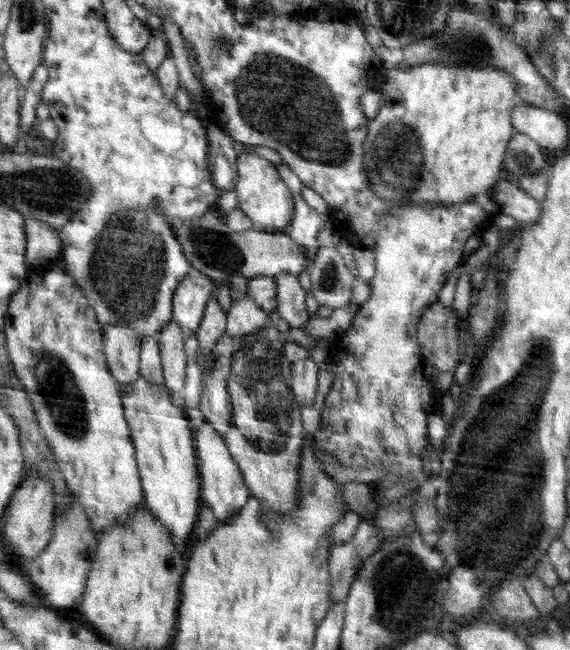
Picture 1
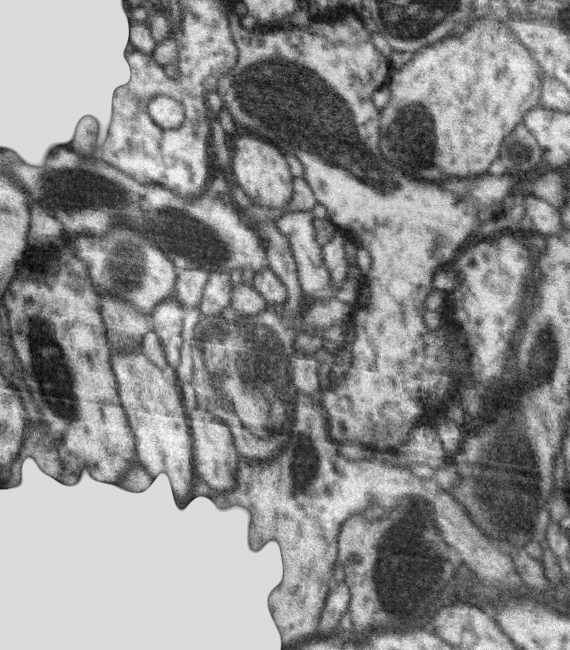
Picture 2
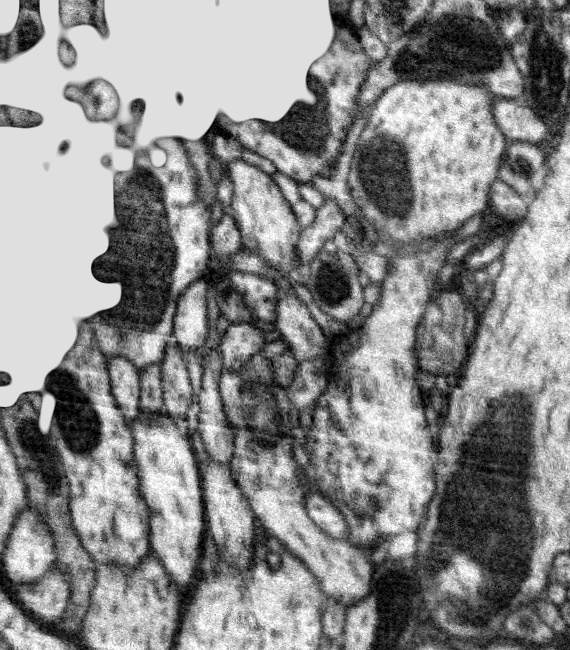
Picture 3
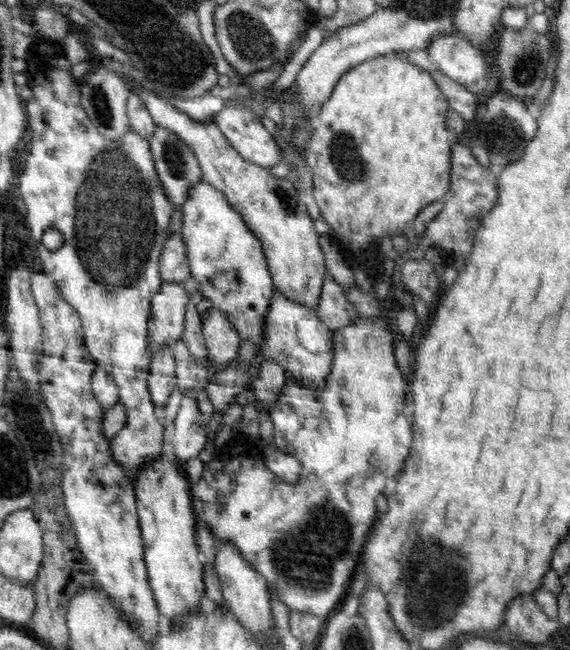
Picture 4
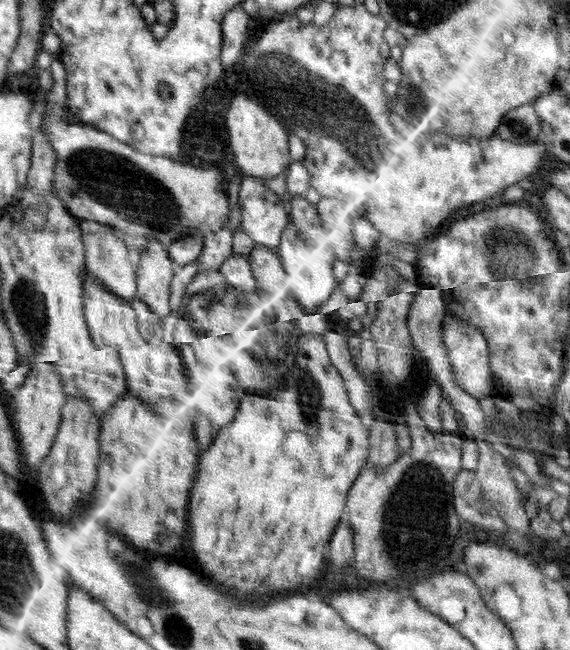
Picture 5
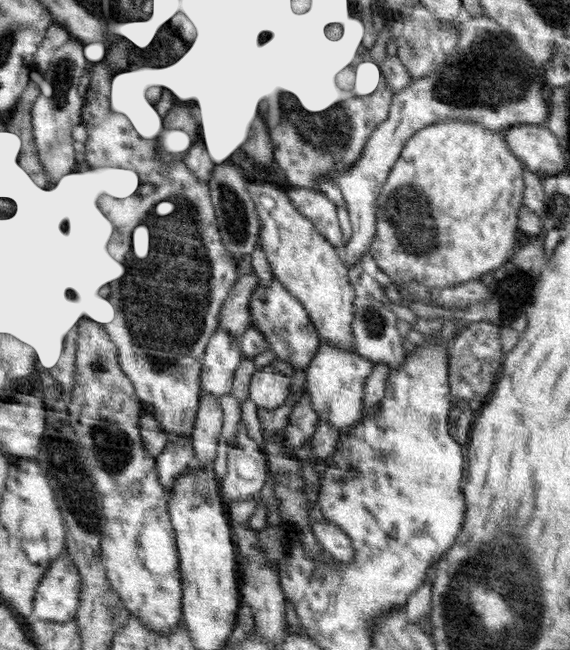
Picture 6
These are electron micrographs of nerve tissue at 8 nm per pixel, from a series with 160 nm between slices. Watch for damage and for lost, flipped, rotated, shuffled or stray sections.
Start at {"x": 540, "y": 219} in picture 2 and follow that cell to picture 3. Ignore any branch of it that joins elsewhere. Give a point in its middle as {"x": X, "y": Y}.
{"x": 511, "y": 205}

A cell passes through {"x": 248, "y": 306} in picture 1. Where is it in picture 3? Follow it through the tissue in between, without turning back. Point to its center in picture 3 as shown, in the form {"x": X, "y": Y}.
{"x": 242, "y": 340}

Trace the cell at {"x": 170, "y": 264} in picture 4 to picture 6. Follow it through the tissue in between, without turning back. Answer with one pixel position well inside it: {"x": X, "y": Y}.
{"x": 235, "y": 317}

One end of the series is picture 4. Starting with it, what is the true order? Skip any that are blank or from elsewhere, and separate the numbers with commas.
4, 6, 3, 1, 2, 5

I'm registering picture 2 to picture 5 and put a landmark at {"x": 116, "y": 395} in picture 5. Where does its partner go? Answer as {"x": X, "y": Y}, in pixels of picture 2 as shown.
{"x": 114, "y": 422}

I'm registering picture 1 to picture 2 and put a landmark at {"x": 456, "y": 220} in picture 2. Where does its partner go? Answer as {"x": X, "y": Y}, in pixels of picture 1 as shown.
{"x": 456, "y": 220}

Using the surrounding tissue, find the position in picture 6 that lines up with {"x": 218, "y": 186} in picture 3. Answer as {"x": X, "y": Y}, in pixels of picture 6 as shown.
{"x": 254, "y": 210}

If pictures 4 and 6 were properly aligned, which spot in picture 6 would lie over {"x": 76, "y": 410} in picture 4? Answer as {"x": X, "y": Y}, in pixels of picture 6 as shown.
{"x": 122, "y": 475}

